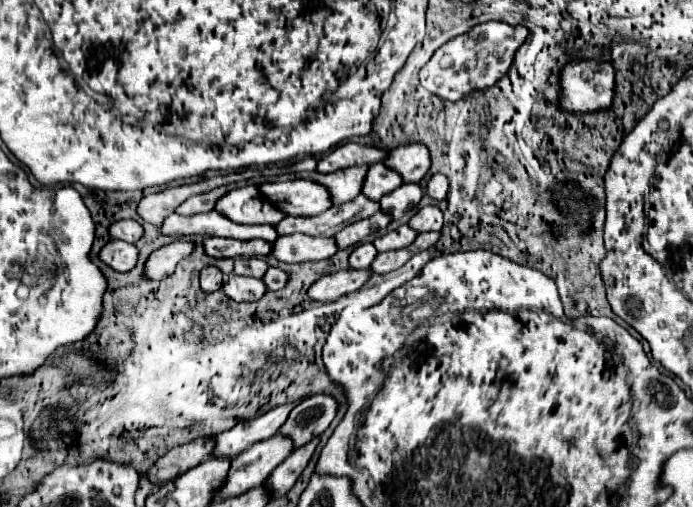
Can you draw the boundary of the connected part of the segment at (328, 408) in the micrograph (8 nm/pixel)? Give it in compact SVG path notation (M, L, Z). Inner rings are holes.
M328 394L304 398L292 408L292 414L288 414L288 422L280 426L278 434L292 438L294 448L300 448L312 438L320 436L330 426L332 418L336 416L336 410L338 404Z

